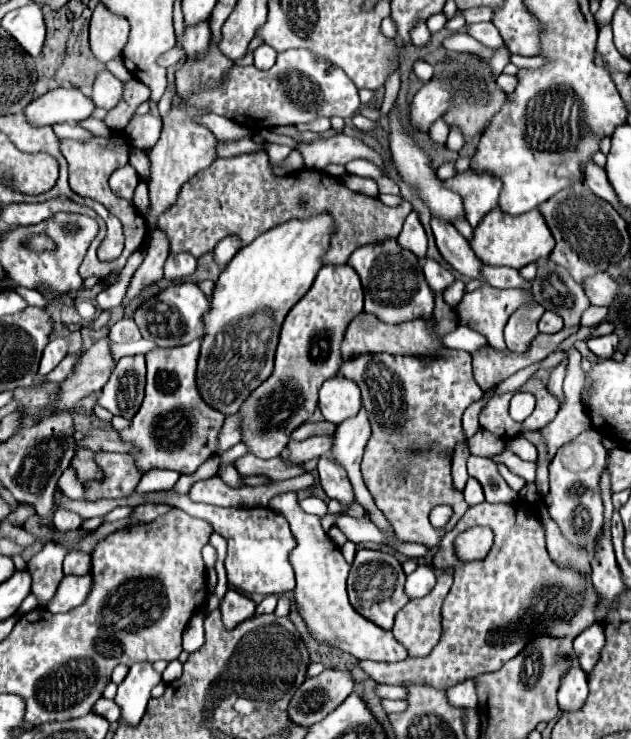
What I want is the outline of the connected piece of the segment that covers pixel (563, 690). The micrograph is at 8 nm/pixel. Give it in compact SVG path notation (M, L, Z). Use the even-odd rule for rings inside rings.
M573 668L561 682L559 688L559 708L561 712L575 712L587 700L587 676L581 668Z

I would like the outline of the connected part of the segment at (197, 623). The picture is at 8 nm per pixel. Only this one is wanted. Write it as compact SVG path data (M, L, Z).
M203 610L195 612L183 632L183 650L189 654L199 650L203 644L203 618L205 618Z

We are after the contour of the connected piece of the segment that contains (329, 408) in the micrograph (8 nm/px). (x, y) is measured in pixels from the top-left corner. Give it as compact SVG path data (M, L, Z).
M341 374L325 380L319 390L319 408L325 420L341 424L343 420L355 416L361 408L359 386Z

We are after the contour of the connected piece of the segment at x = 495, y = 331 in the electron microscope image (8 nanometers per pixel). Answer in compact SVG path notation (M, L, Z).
M483 284L481 288L477 288L473 292L467 292L463 296L463 300L459 302L459 306L455 308L455 312L457 312L459 324L463 324L467 328L473 328L475 332L481 332L493 348L505 348L503 326L509 320L509 316L517 308L521 308L521 304L535 304L533 294L525 292L525 290L499 290L499 288L493 288L489 284Z

